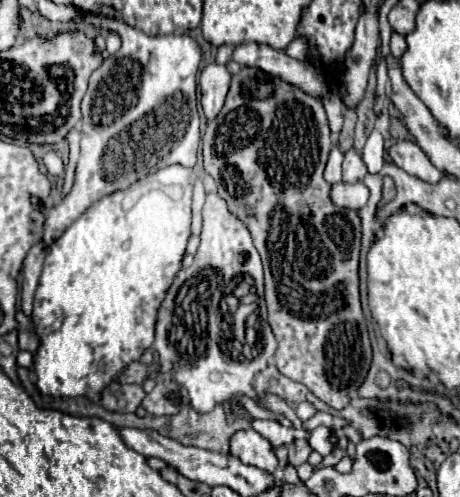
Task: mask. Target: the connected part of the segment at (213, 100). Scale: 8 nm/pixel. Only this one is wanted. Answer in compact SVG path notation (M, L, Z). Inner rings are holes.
M208 64L200 74L200 90L202 90L202 108L208 120L214 120L224 106L226 94L230 86L230 72L226 66Z

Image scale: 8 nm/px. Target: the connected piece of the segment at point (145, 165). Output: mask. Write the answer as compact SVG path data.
M91 13L84 16L84 21L120 34L122 48L114 56L108 56L90 76L82 104L84 120L80 122L82 142L76 180L60 204L44 208L44 244L60 238L102 196L124 190L146 174L170 164L194 168L202 144L200 116L196 110L196 72L202 60L200 44L190 34L148 36L114 18L97 16L94 21Z

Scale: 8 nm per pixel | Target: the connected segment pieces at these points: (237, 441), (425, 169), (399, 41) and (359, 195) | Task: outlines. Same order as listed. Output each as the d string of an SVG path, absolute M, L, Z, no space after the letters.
M238 430L238 432L234 432L232 438L230 438L230 454L240 458L244 464L256 466L256 468L260 468L264 472L274 474L278 470L278 460L276 460L276 454L272 452L272 444L254 430Z
M404 140L404 142L398 142L390 148L390 156L394 160L394 164L402 170L406 170L408 174L424 180L424 182L430 182L430 184L436 184L444 172L440 172L430 160L428 156L424 154L424 150L416 144L416 142L410 142L410 140Z
M392 34L390 50L392 50L392 56L394 56L394 58L400 58L400 56L406 52L406 38L400 36L400 34Z
M340 182L340 184L332 186L332 200L342 208L358 210L368 202L368 196L370 196L370 192L364 182L354 182L354 184Z

